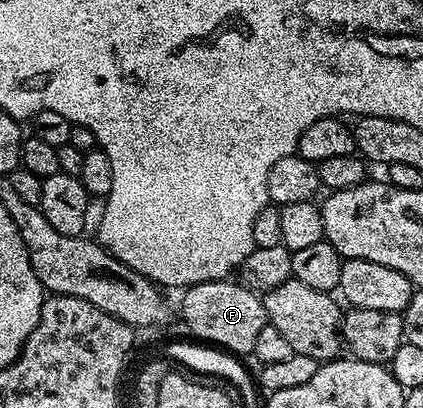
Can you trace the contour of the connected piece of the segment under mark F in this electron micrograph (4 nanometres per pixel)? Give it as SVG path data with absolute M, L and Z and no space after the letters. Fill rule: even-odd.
M220 280L217 282L198 282L195 286L188 286L183 294L183 322L196 334L194 336L200 343L210 344L214 347L230 351L236 356L254 355L257 336L261 328L268 326L267 313L263 307L262 297L256 291L240 284L235 280Z

